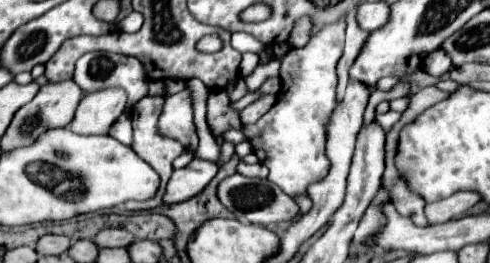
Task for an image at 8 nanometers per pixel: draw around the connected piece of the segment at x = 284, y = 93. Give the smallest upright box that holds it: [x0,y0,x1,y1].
[224,19,344,197]

